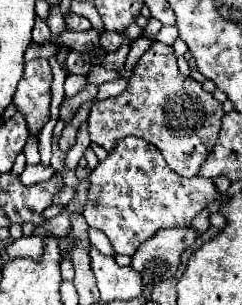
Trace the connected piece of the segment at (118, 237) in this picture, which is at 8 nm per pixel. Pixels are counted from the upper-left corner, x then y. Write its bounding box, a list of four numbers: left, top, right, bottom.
[83,138,221,256]

